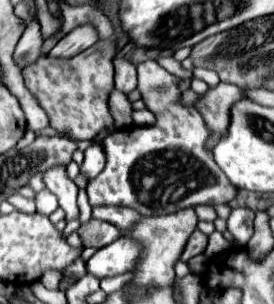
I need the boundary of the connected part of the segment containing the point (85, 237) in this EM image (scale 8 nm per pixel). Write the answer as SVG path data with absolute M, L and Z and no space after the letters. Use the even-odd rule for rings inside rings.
M90 220L86 224L82 224L78 228L78 234L80 234L80 240L84 246L92 246L92 248L102 248L110 242L114 242L116 238L120 238L120 230L108 222L102 222L102 220Z

